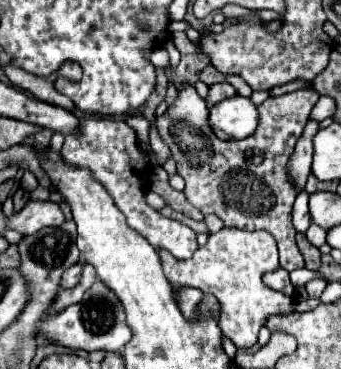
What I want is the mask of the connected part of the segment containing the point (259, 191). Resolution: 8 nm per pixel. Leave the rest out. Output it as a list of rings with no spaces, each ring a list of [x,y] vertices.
[[[185,84],[169,110],[157,118],[157,132],[171,148],[177,172],[185,180],[185,198],[205,216],[215,214],[225,226],[241,230],[265,230],[279,246],[281,266],[285,270],[305,268],[305,260],[295,244],[291,206],[297,186],[289,178],[289,158],[301,136],[309,114],[319,100],[313,88],[269,96],[259,106],[259,126],[253,136],[243,140],[219,140],[209,126],[209,108],[193,86]]]

